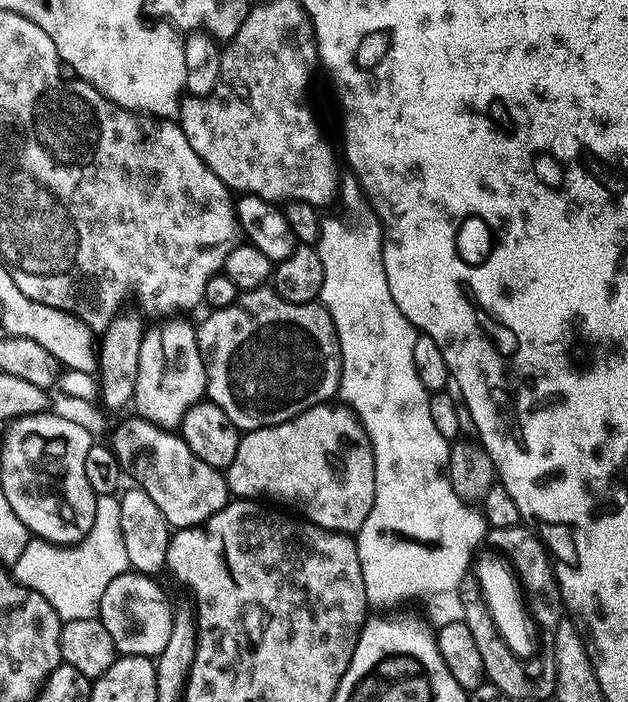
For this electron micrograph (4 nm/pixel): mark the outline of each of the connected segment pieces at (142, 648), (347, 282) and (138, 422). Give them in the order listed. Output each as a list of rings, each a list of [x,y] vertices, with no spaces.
[[[129,570],[118,574],[102,601],[102,619],[120,656],[146,656],[155,658],[162,654],[170,638],[170,626],[174,611],[173,601],[168,601],[159,579],[151,575]]]
[[[355,187],[352,188],[346,189],[345,192],[343,189],[342,192],[345,206],[352,211],[352,220],[339,220],[336,216],[330,217],[329,220],[328,217],[321,219],[320,243],[315,245],[315,249],[322,258],[322,290],[320,291],[319,303],[323,304],[330,314],[330,318],[334,322],[334,330],[338,334],[338,346],[340,347],[340,390],[338,396],[360,419],[360,424],[366,430],[372,443],[372,453],[374,454],[374,470],[376,471],[374,506],[370,510],[366,522],[362,522],[359,532],[355,533],[354,536],[358,558],[362,562],[362,582],[366,586],[368,603],[373,609],[392,608],[395,604],[404,604],[407,600],[418,599],[419,596],[436,596],[437,602],[444,604],[448,600],[448,595],[451,592],[452,595],[459,593],[465,583],[464,575],[469,575],[470,569],[473,567],[474,557],[481,545],[485,543],[486,533],[489,530],[488,521],[485,520],[483,511],[476,509],[475,512],[472,509],[475,507],[460,497],[448,480],[445,469],[448,466],[450,441],[442,438],[442,434],[438,434],[438,426],[434,426],[434,418],[430,418],[430,402],[428,401],[430,393],[428,389],[422,386],[422,378],[418,378],[418,370],[414,370],[414,342],[418,333],[416,327],[406,318],[406,314],[402,314],[402,310],[398,310],[398,306],[394,306],[394,298],[390,298],[390,286],[386,282],[386,270],[382,262],[382,250],[385,241],[384,230],[380,220],[376,217],[376,210]]]
[[[135,414],[129,416],[129,420],[122,421],[112,432],[112,453],[121,462],[127,461],[127,456],[132,456],[135,483],[158,506],[169,526],[176,530],[195,528],[210,521],[218,510],[228,505],[228,481],[221,469],[202,462],[202,458],[198,458],[194,450],[186,446],[183,436],[175,431],[159,428]]]

